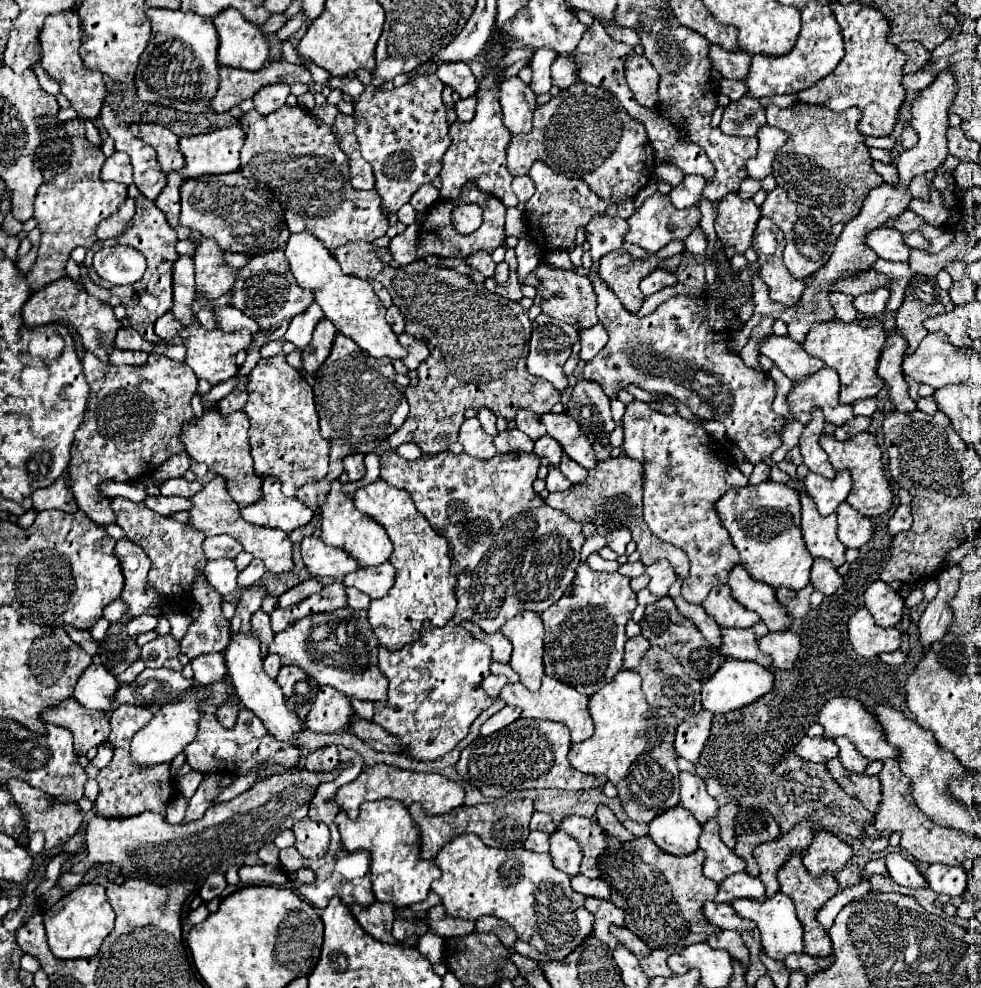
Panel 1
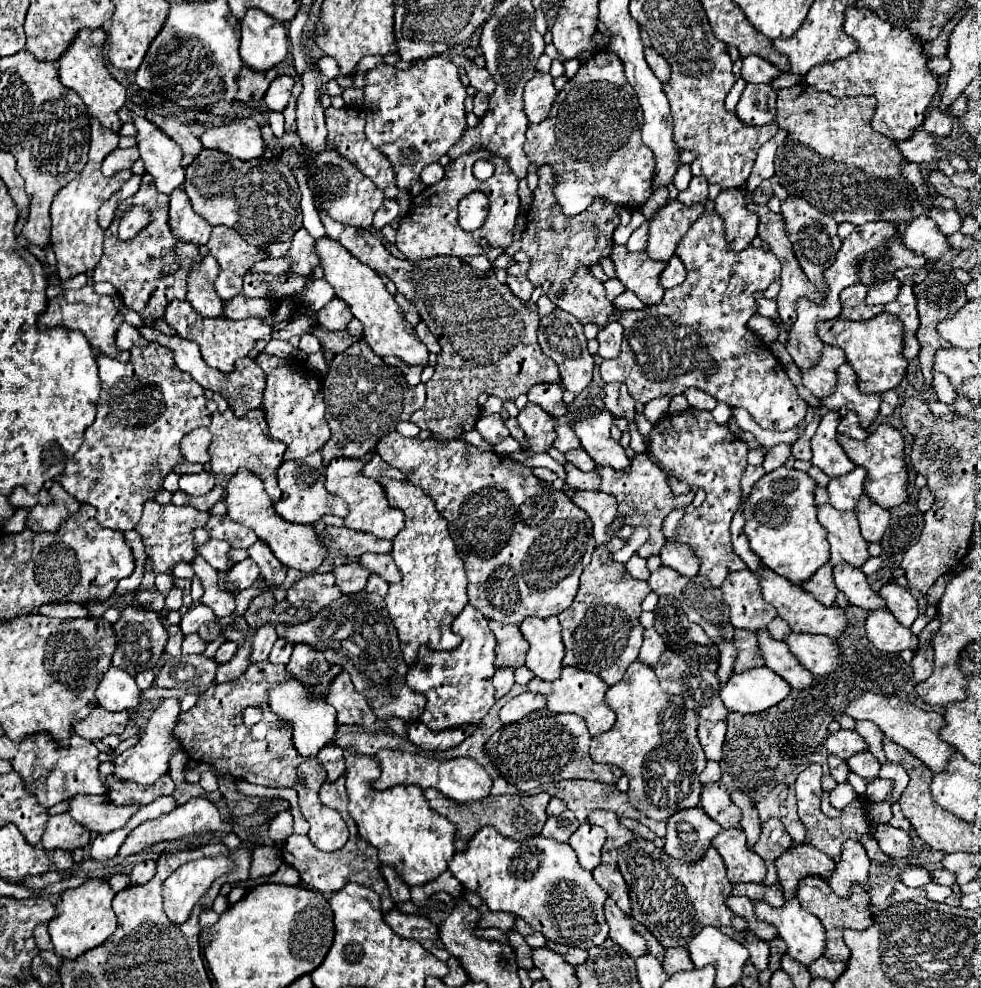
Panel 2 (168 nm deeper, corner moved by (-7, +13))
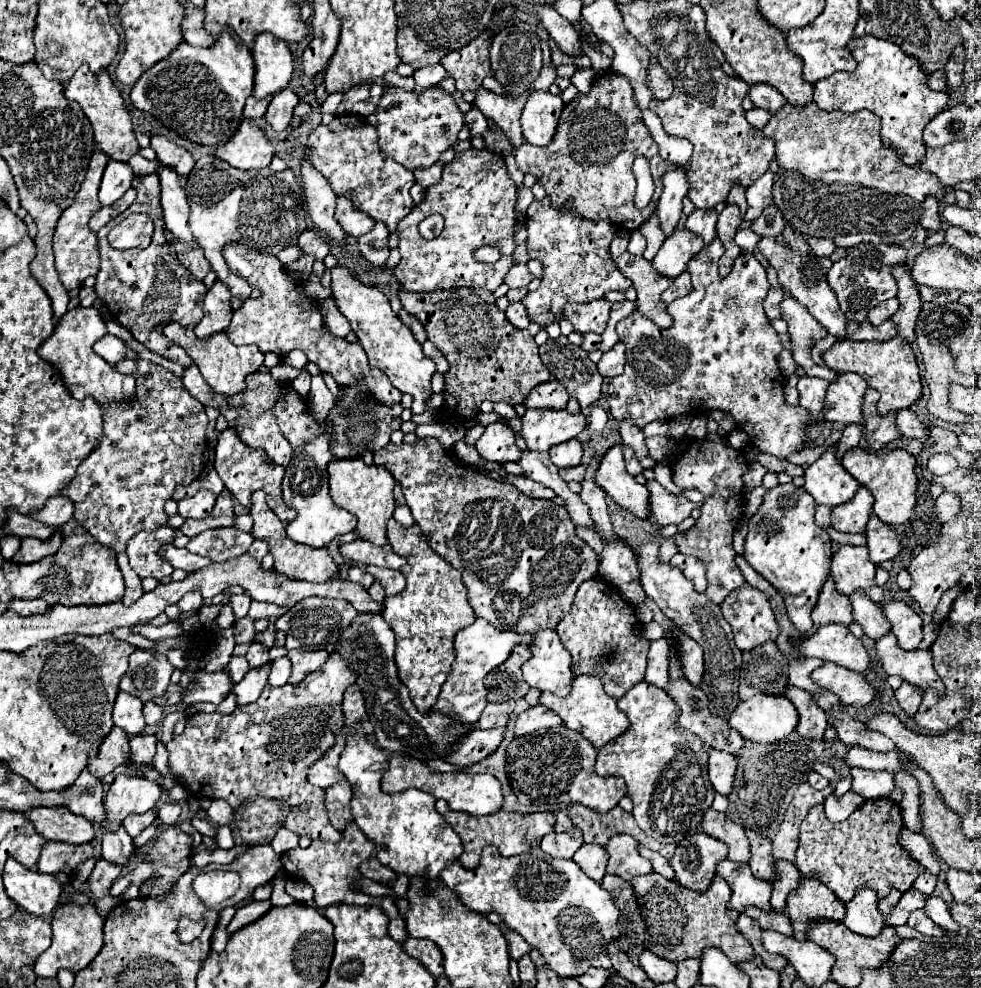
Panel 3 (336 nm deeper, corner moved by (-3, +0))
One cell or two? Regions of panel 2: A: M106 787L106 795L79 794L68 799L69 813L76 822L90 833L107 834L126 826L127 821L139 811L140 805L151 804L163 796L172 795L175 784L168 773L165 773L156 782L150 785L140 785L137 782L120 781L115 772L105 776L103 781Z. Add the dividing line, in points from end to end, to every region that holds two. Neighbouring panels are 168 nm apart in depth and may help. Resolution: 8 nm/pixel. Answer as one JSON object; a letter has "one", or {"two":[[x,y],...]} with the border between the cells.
{"A":{"two":[[106,795],[109,800],[118,805],[130,803],[137,803],[139,805]]}}

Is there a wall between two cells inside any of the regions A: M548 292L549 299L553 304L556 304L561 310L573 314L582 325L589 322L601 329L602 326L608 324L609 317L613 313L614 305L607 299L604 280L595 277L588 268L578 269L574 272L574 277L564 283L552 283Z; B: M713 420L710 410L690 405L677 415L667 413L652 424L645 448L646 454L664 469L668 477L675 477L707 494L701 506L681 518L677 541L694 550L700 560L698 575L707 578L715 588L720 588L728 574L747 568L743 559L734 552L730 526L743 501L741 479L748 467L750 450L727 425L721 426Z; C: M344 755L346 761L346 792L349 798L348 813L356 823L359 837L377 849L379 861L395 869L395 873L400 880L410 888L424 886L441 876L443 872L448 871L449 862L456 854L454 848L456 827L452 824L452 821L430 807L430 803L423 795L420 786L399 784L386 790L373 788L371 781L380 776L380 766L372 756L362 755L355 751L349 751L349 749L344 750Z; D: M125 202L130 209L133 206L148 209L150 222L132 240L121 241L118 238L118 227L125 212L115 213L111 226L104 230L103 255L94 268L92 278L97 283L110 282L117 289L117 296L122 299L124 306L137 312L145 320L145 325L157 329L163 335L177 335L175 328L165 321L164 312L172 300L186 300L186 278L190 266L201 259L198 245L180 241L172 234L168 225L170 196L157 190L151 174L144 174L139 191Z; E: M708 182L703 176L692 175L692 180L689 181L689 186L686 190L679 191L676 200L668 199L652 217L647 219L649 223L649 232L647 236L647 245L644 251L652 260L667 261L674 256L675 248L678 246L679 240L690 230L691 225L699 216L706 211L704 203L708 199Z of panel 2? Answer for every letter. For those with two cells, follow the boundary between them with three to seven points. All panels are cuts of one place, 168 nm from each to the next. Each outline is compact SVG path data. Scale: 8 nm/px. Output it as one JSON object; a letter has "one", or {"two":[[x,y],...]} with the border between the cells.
{"A":"one","B":"one","C":"one","D":"one","E":{"two":[[676,199],[686,205],[696,202],[703,203]]}}

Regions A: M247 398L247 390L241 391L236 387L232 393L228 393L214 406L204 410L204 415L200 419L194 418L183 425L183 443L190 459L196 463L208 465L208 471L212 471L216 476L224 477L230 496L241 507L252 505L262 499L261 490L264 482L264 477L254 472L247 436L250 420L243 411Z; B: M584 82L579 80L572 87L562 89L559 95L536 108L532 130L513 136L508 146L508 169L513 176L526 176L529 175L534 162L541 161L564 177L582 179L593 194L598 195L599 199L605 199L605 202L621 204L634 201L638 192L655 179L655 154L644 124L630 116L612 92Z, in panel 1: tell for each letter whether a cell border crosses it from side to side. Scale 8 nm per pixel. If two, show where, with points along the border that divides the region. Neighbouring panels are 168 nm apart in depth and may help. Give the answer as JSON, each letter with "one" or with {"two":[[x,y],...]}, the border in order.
{"A":{"two":[[214,405],[223,416],[227,416],[236,410],[242,411]]},"B":"one"}

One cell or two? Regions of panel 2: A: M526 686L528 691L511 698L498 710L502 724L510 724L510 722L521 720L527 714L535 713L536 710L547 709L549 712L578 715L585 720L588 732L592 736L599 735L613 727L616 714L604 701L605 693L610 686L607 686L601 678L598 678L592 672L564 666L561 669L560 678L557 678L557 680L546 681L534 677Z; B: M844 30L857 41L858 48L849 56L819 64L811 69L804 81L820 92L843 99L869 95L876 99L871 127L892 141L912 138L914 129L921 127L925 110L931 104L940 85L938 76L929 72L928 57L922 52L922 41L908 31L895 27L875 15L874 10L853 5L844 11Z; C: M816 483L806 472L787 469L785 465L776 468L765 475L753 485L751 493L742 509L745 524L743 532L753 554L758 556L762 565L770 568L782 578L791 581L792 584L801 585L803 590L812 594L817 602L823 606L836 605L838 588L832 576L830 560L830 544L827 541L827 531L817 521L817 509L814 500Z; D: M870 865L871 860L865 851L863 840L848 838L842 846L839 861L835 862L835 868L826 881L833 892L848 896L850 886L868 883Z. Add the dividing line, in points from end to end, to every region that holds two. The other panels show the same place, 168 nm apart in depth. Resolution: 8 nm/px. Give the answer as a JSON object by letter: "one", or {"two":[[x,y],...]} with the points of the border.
{"A":{"two":[[527,691],[540,693],[545,699],[546,708]]},"B":"one","C":{"two":[[828,563],[821,566],[801,584]]},"D":"one"}

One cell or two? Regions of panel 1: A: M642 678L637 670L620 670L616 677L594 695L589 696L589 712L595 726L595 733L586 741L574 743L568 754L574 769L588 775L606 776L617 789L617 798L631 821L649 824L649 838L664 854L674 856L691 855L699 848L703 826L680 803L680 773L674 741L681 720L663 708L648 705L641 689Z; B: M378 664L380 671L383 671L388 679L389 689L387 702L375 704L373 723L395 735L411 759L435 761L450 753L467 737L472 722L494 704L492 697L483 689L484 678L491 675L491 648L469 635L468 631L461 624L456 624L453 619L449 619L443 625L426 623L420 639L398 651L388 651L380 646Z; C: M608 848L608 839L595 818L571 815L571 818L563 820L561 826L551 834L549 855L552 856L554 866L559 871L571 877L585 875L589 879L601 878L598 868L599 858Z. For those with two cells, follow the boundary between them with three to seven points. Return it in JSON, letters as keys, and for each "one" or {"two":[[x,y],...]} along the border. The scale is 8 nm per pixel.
{"A":{"two":[[678,806],[666,810],[648,823]]},"B":"one","C":{"two":[[558,829],[563,829],[567,832],[582,849],[583,856],[579,873]]}}

